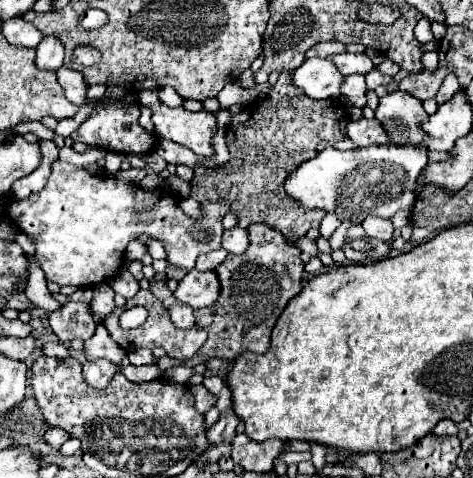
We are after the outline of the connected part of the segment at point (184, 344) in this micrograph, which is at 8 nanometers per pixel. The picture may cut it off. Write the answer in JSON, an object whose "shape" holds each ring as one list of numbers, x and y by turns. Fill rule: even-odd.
{"shape":[[139,290,137,296,127,302,125,308,131,308,131,306,145,306,145,308,149,310,147,322,145,322,143,326,139,326,139,328,135,328,135,330,123,330,123,328,119,328,119,308,115,308,115,310,105,318,105,322,103,322,105,328,109,330,111,338,113,338,125,352,133,352,133,350,139,350,139,348,151,348,151,350,153,350,153,348,157,348,157,346,163,346,165,352,167,352,171,358,189,360,189,358,203,346,203,342,207,340,207,332,197,325,188,330,175,328,175,326,171,324,169,316,165,314,163,304,161,304,151,292,147,292,147,290]]}

